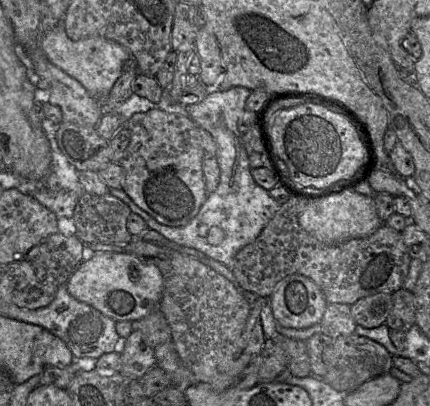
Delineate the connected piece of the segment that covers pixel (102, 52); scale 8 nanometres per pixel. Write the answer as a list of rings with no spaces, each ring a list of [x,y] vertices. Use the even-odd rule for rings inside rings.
[[[63,20],[40,38],[40,48],[52,64],[78,80],[96,100],[106,99],[115,81],[122,74],[123,62],[131,57],[121,44],[103,37],[70,39],[65,32]]]

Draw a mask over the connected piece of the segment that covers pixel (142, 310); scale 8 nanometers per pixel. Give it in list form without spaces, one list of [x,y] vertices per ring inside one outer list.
[[[105,251],[94,253],[90,259],[80,263],[65,284],[72,297],[90,305],[116,322],[139,321],[157,308],[162,292],[162,276],[156,265],[135,254]]]

